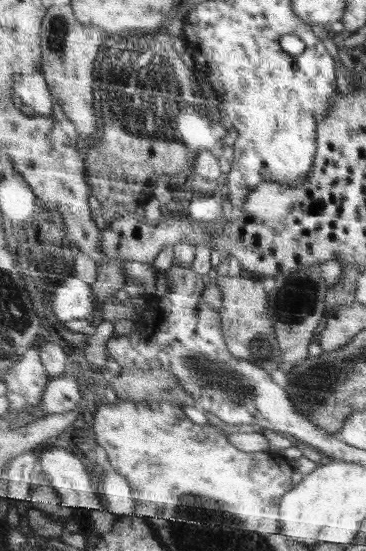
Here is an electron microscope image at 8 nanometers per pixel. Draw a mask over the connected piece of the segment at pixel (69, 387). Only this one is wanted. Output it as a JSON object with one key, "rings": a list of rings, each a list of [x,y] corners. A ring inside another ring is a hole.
{"rings":[[[64,373],[48,379],[44,384],[45,393],[42,394],[42,401],[36,408],[46,410],[46,414],[73,411],[82,399],[75,376],[72,373]]]}

